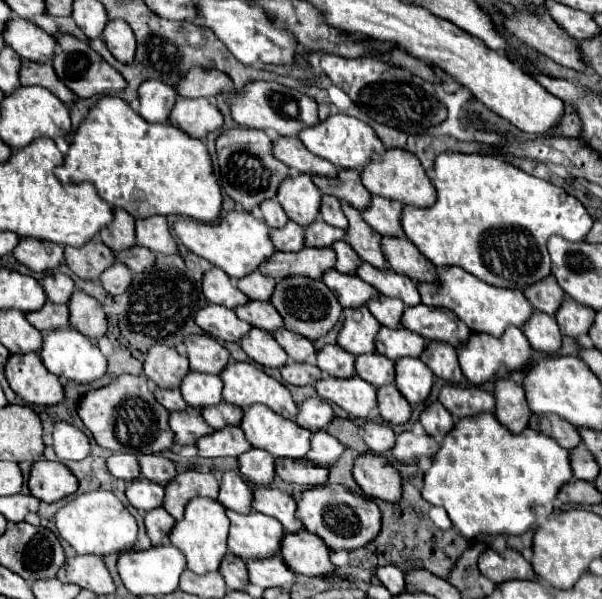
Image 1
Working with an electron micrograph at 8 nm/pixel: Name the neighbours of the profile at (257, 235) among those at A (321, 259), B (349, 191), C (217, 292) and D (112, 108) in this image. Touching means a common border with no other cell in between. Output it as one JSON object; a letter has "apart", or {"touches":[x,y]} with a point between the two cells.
{"A":{"touches":[266,259]},"B":"apart","C":{"touches":[225,272]},"D":{"touches":[200,220]}}

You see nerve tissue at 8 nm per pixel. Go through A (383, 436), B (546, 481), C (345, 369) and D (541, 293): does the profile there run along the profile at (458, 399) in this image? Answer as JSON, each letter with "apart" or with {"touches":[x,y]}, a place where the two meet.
{"A":"apart","B":{"touches":[474,416]},"C":"apart","D":"apart"}

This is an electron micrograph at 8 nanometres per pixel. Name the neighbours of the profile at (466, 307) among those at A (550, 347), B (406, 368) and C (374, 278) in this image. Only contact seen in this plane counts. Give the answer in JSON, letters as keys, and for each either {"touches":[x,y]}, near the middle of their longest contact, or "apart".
{"A":{"touches":[529,318]},"B":"apart","C":{"touches":[419,293]}}

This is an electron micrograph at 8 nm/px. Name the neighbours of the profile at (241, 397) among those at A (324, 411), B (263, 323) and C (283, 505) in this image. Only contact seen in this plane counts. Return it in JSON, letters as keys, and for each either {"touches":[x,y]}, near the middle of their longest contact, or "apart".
{"A":{"touches":[296,413]},"B":"apart","C":"apart"}

